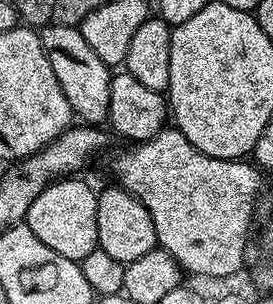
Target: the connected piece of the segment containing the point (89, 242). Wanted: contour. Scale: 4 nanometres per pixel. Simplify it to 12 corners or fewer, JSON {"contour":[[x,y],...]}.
{"contour":[[58,178],[24,226],[59,257],[98,250],[97,196]]}

